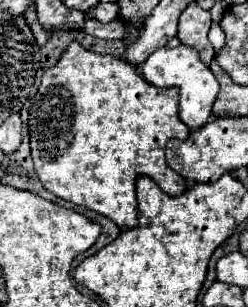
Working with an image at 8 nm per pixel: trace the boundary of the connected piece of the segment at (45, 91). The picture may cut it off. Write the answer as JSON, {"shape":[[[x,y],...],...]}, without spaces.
{"shape":[[[79,42],[63,52],[59,64],[45,70],[37,96],[29,110],[29,132],[31,132],[31,154],[35,172],[41,184],[57,198],[73,202],[77,206],[95,210],[119,228],[137,226],[137,200],[135,184],[139,176],[149,176],[169,196],[179,196],[187,190],[187,180],[173,172],[165,162],[165,146],[171,138],[185,140],[189,128],[177,114],[179,90],[177,88],[155,88],[143,80],[135,66],[115,56],[101,56],[85,50]]]}

